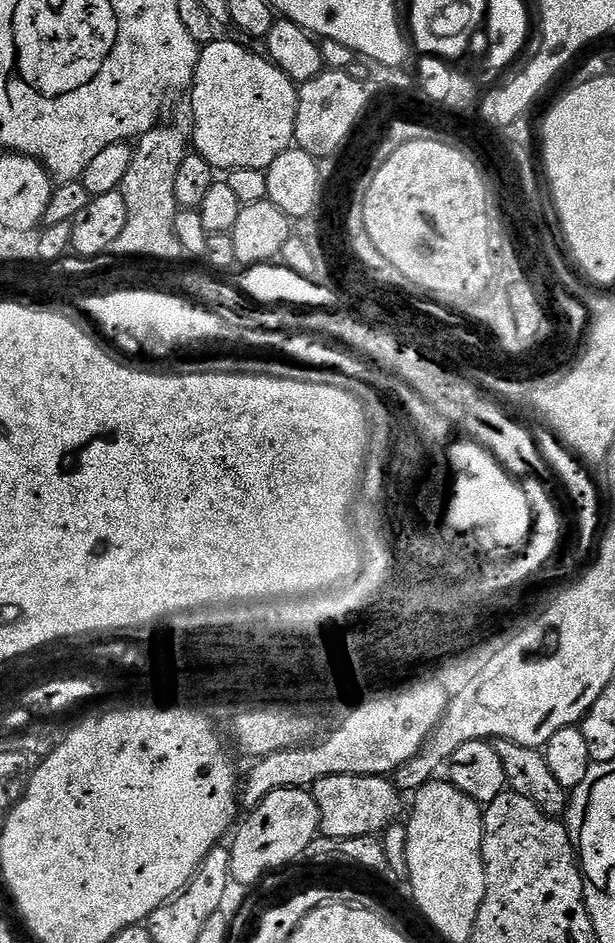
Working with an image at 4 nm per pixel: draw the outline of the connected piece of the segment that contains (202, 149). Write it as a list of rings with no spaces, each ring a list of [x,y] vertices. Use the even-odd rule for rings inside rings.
[[[217,38],[200,50],[200,61],[190,85],[192,92],[192,132],[190,144],[195,155],[206,158],[217,170],[233,168],[263,168],[267,170],[296,138],[296,97],[298,85],[267,55],[251,52],[232,40]]]

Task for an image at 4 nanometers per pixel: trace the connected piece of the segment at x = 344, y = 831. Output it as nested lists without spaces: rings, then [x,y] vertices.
[[[327,776],[316,781],[311,785],[310,791],[312,797],[318,802],[318,810],[320,811],[320,831],[319,835],[329,836],[330,838],[362,838],[363,836],[375,836],[383,833],[384,829],[390,824],[397,823],[400,812],[400,792],[392,785],[393,781],[386,776]]]

